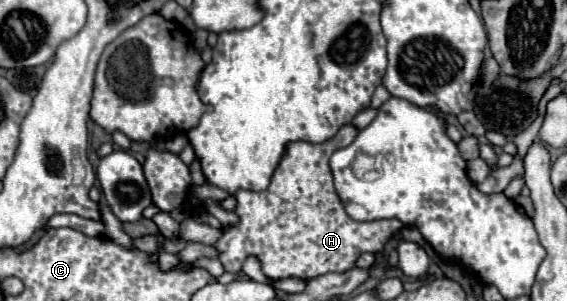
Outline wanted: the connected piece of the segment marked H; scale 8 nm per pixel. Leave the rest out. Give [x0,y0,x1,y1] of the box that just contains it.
[215,124,403,280]

